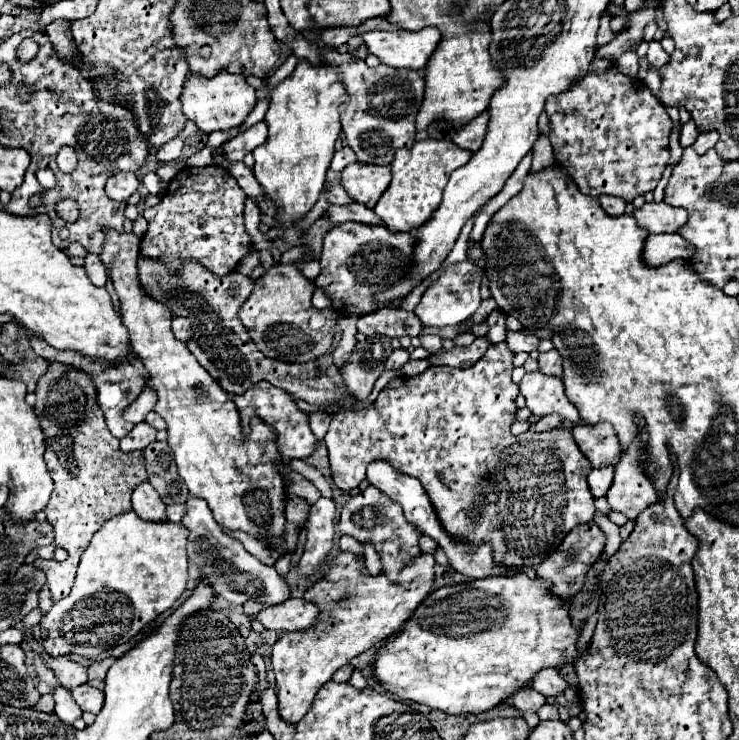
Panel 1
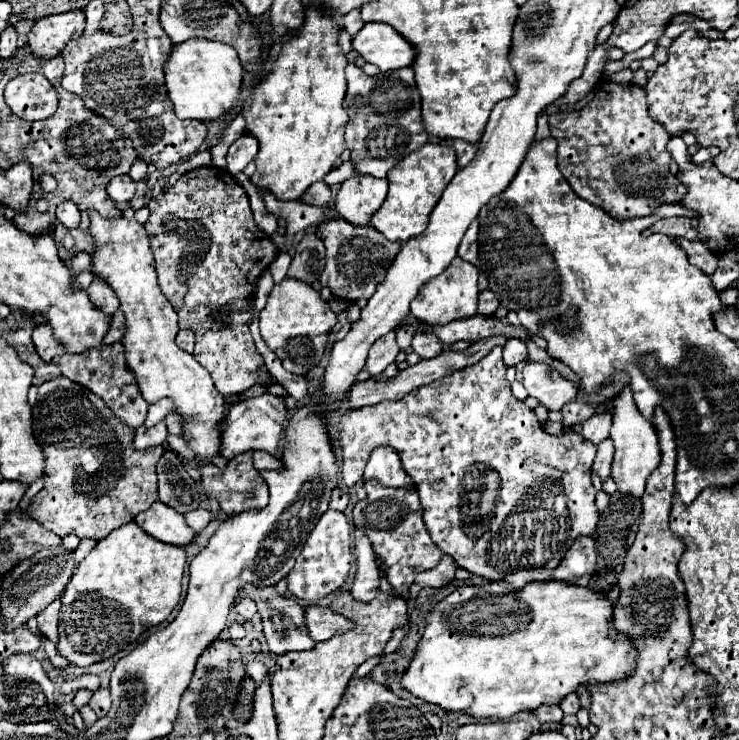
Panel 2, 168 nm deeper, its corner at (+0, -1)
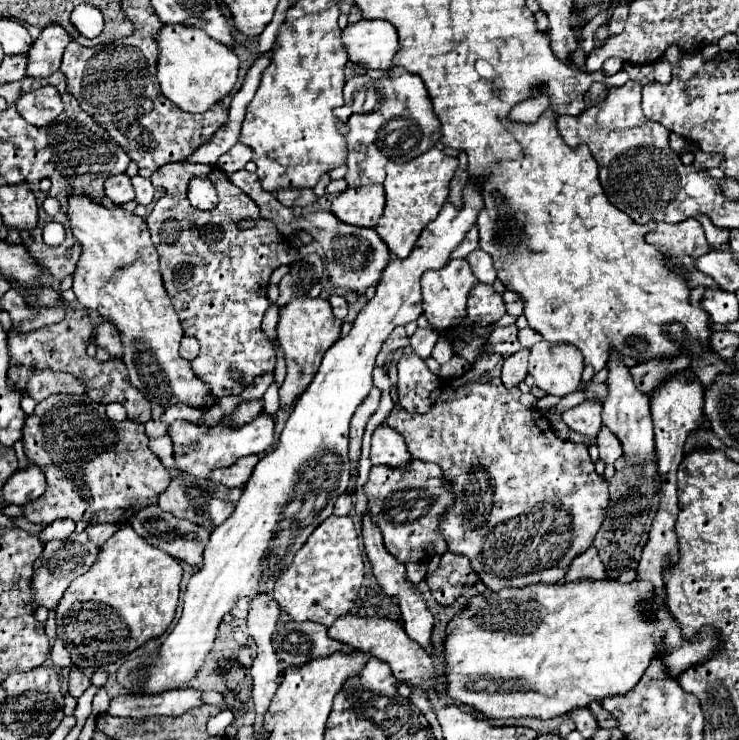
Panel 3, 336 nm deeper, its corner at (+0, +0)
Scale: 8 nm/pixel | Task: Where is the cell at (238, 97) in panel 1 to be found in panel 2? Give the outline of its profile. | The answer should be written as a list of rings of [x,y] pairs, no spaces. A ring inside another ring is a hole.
[[[188,39],[172,47],[168,61],[164,63],[164,77],[168,97],[174,103],[178,119],[200,119],[212,121],[224,117],[240,99],[242,87],[242,65],[234,47],[210,41],[210,39]]]

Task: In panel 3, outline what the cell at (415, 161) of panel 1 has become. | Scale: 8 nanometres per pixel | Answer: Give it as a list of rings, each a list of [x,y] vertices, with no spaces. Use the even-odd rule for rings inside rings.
[[[430,148],[428,152],[420,154],[410,162],[404,164],[390,162],[386,166],[386,180],[384,180],[386,208],[376,224],[376,232],[390,246],[390,252],[394,256],[406,258],[414,248],[420,232],[426,228],[426,224],[430,224],[438,216],[442,204],[448,198],[448,186],[456,168],[458,160],[454,156],[446,156],[438,148]]]

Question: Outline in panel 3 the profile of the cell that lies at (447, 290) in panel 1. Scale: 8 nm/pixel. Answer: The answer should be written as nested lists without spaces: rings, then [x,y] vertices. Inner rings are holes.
[[[450,260],[444,268],[426,272],[422,276],[422,308],[428,322],[438,330],[460,324],[466,316],[466,300],[474,284],[478,284],[478,278],[474,276],[466,260]]]

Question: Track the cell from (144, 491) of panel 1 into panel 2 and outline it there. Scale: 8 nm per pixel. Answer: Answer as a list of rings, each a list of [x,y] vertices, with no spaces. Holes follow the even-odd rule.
[[[156,501],[150,509],[142,511],[142,515],[138,515],[134,521],[150,537],[154,537],[162,543],[168,543],[168,545],[186,547],[198,537],[196,531],[186,525],[184,515],[176,513],[172,507],[168,507],[162,501]]]

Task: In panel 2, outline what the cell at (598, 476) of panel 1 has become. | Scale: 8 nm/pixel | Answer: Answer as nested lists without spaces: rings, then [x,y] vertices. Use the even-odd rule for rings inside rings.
[[[604,439],[604,441],[598,445],[596,459],[594,459],[594,465],[592,465],[592,471],[594,471],[596,475],[600,475],[600,479],[606,479],[606,477],[610,475],[612,457],[614,457],[614,445],[612,445],[612,439]]]

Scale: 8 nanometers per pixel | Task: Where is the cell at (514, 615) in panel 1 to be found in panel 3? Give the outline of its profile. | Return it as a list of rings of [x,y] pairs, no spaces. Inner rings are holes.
[[[578,580],[578,582],[568,582],[568,584],[536,584],[536,586],[526,586],[526,588],[506,588],[500,592],[492,592],[486,590],[482,594],[476,594],[446,626],[446,638],[444,638],[444,678],[446,678],[446,696],[466,704],[474,710],[478,710],[480,714],[484,714],[486,718],[522,718],[522,716],[536,716],[536,718],[554,718],[554,716],[562,716],[568,714],[572,708],[576,706],[588,706],[590,702],[600,702],[606,696],[614,696],[614,694],[626,694],[628,690],[632,690],[640,676],[644,674],[644,670],[648,668],[652,656],[656,654],[656,650],[660,648],[660,642],[664,638],[664,664],[668,668],[670,676],[678,676],[682,674],[688,666],[692,664],[700,664],[706,662],[716,646],[716,640],[712,638],[712,632],[708,628],[702,628],[702,632],[698,634],[698,638],[694,640],[684,640],[680,634],[680,626],[678,622],[672,618],[672,614],[668,612],[666,606],[658,606],[656,610],[656,618],[654,622],[648,622],[644,618],[644,614],[640,612],[638,604],[642,602],[642,598],[650,598],[652,594],[652,584],[650,582],[630,582],[630,584],[620,584],[616,580]]]

